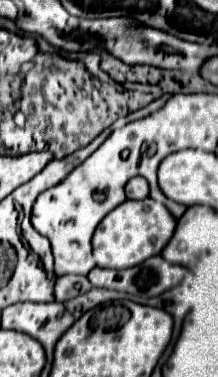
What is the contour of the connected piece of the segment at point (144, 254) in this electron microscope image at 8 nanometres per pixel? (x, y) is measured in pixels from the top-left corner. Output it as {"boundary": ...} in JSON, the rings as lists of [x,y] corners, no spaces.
{"boundary":[[[146,197],[142,201],[124,201],[116,209],[112,209],[96,227],[92,237],[94,259],[98,267],[104,269],[128,269],[136,267],[148,257],[160,255],[164,245],[172,239],[176,229],[176,219],[168,213],[168,209],[154,199]]]}

